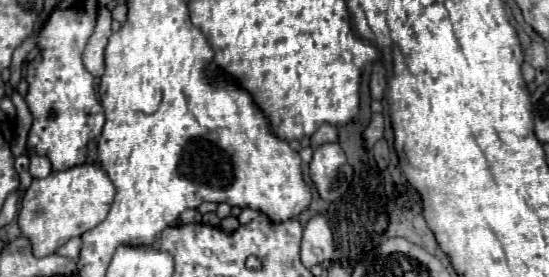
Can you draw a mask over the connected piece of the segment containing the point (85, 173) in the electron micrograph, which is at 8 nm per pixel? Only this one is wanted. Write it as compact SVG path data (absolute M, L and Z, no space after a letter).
M82 164L68 170L54 170L46 178L34 178L24 192L22 210L18 216L20 230L32 242L32 250L38 258L54 254L70 238L82 236L96 228L114 202L116 188L108 174L98 164Z

